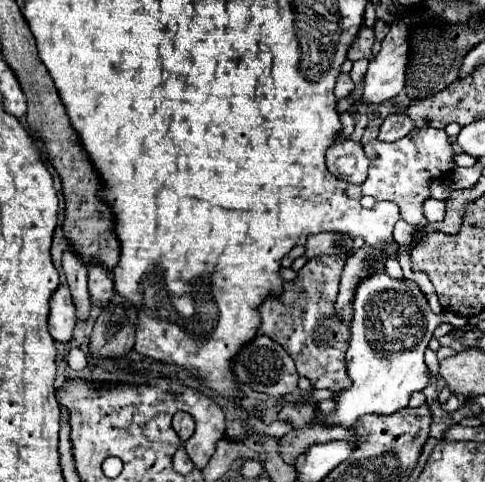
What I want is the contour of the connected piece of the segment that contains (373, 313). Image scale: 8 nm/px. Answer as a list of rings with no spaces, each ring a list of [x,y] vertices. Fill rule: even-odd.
[[[376,273],[364,279],[354,295],[352,339],[346,353],[348,375],[354,379],[354,383],[350,389],[336,395],[336,413],[320,421],[328,427],[352,427],[362,415],[396,413],[398,409],[406,407],[414,391],[422,391],[430,385],[424,351],[436,327],[442,323],[464,327],[468,319],[446,311],[434,313],[414,279],[392,279],[386,273]],[[382,307],[386,307],[386,313]]]

